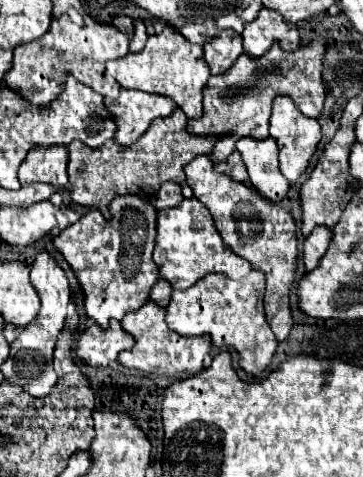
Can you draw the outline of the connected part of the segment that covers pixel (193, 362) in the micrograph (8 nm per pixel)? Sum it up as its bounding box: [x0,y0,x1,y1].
[119,301,211,375]

